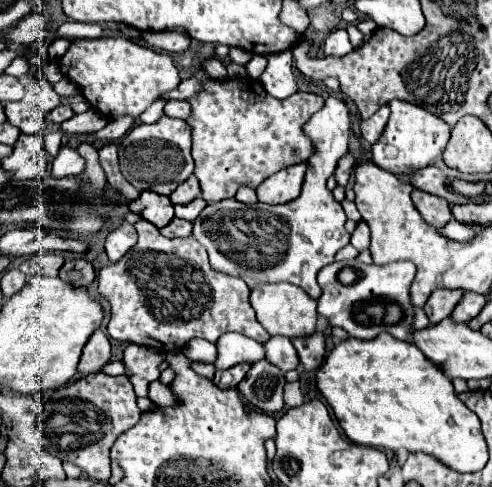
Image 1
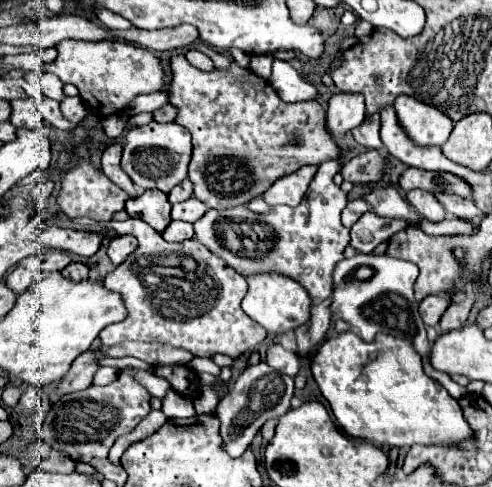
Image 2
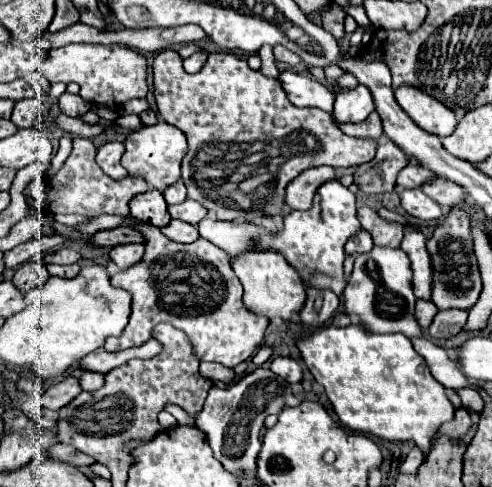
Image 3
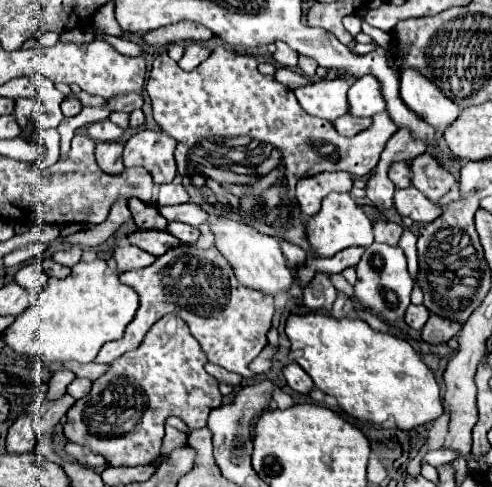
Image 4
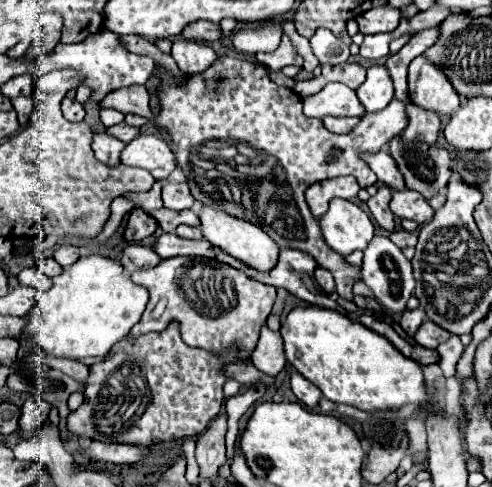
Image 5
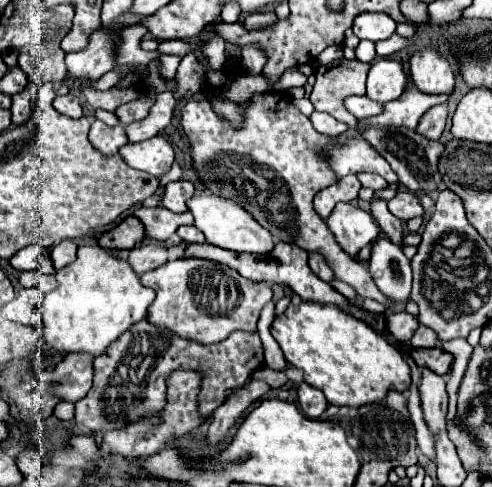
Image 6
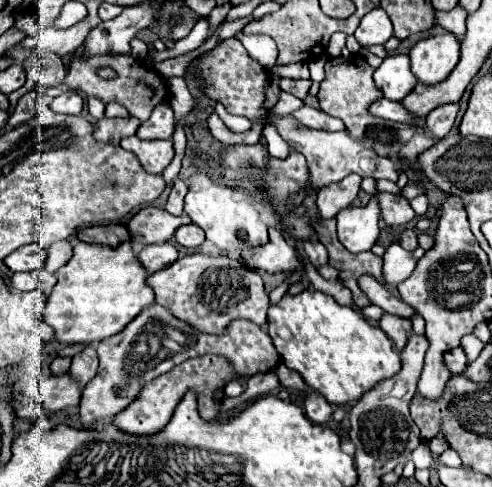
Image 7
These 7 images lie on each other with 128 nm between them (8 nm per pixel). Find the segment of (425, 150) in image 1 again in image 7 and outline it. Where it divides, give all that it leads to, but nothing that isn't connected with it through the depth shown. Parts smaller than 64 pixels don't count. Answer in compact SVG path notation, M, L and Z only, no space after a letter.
M450 32L418 40L410 50L412 72L422 84L438 84L452 72L458 60L460 42Z

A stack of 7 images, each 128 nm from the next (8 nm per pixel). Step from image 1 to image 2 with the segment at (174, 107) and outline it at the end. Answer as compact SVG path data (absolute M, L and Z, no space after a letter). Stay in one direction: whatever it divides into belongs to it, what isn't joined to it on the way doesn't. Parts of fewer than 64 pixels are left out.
M164 104L162 108L158 108L158 110L152 112L152 118L154 118L156 122L174 122L174 118L176 118L176 108L172 108L172 104Z

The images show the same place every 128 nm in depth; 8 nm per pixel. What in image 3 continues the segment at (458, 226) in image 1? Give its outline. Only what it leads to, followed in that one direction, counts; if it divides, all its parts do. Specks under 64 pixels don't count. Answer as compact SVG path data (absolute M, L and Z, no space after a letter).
M362 230L362 232L358 232L356 236L352 236L348 242L346 242L346 246L344 246L344 250L346 250L346 254L362 254L362 252L368 252L368 250L372 250L372 238L370 238L370 234L366 232L366 230Z

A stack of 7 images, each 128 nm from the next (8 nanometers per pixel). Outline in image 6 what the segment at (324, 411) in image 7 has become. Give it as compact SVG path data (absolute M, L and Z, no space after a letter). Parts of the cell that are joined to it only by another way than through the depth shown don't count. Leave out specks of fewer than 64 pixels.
M300 384L300 386L298 386L298 402L300 402L302 412L304 412L308 418L312 418L312 420L320 418L320 414L322 414L322 412L326 410L326 406L328 406L326 396L324 396L320 390L312 388L310 384Z

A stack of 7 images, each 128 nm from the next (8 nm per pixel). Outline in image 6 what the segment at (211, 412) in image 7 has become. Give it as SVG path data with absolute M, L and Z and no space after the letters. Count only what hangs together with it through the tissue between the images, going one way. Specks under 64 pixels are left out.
M176 370L168 376L168 392L166 392L166 406L160 414L156 416L148 416L148 418L140 418L124 428L118 430L108 430L104 436L106 446L112 452L124 454L124 456L150 456L154 452L158 452L168 440L172 438L180 438L184 434L188 434L190 430L198 428L200 424L204 424L206 420L200 416L198 412L198 392L200 392L200 384L202 384L202 374L200 370Z

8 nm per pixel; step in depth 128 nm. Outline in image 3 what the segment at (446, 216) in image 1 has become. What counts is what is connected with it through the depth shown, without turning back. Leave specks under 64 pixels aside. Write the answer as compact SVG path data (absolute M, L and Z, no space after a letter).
M422 188L402 190L400 192L400 204L410 216L420 218L420 220L438 220L444 214L442 208L422 192Z

